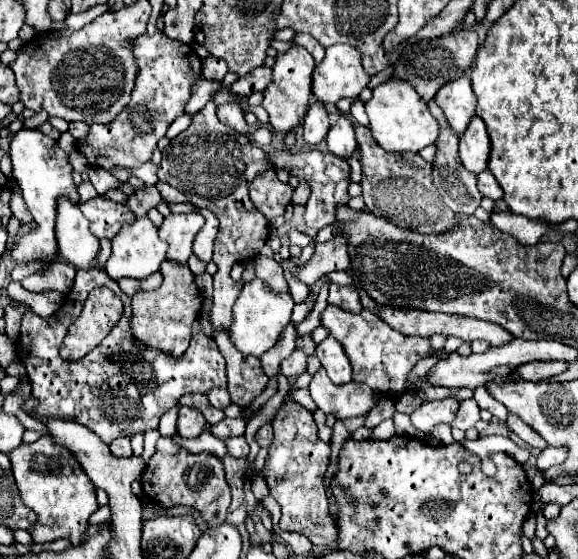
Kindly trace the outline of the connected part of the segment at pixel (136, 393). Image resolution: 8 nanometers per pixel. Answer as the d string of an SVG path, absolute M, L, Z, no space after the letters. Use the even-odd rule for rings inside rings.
M77 271L75 285L67 293L65 303L51 317L39 317L27 311L21 321L21 333L17 337L17 357L25 365L31 395L37 399L33 411L35 419L63 419L75 421L91 429L99 439L111 443L117 437L131 437L135 433L145 433L157 429L161 415L175 407L177 399L187 393L207 393L213 387L225 387L225 359L215 347L215 341L205 335L201 321L193 321L193 339L189 349L181 357L171 357L159 349L139 343L131 329L131 297L119 295L123 299L125 311L113 331L99 343L87 357L79 361L65 361L59 355L63 337L79 315L87 293L97 285L107 285L115 293L119 285L105 275L105 271Z

